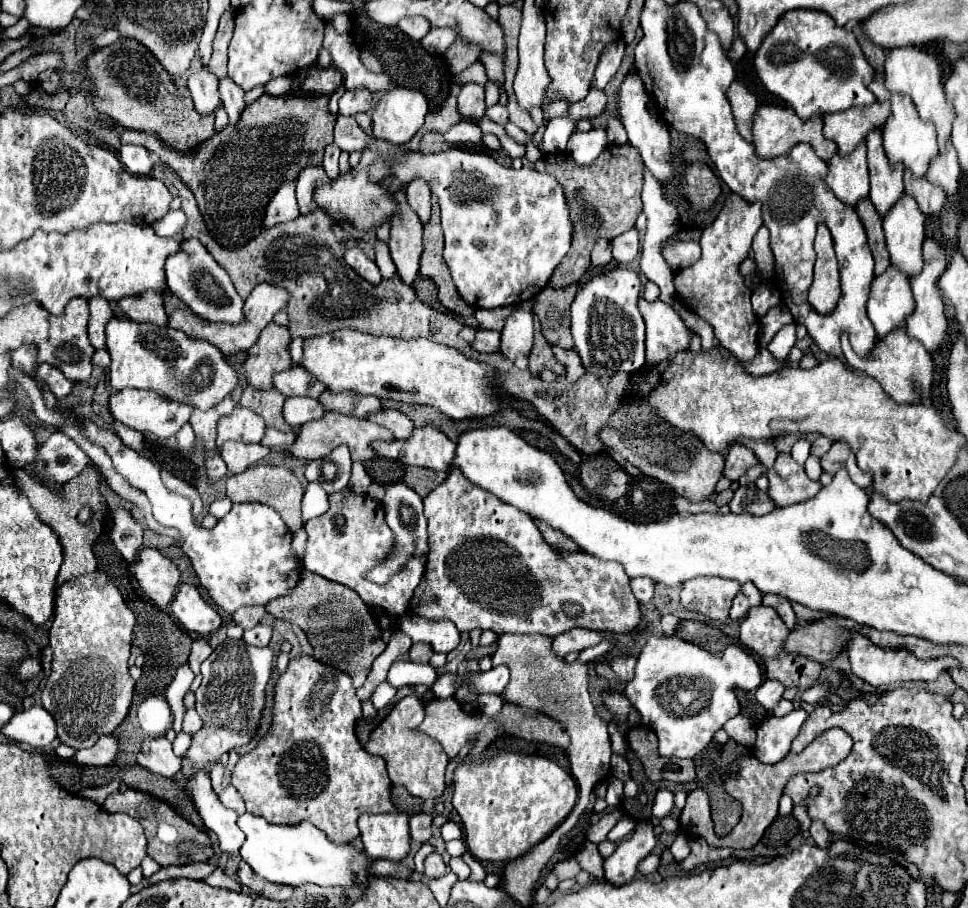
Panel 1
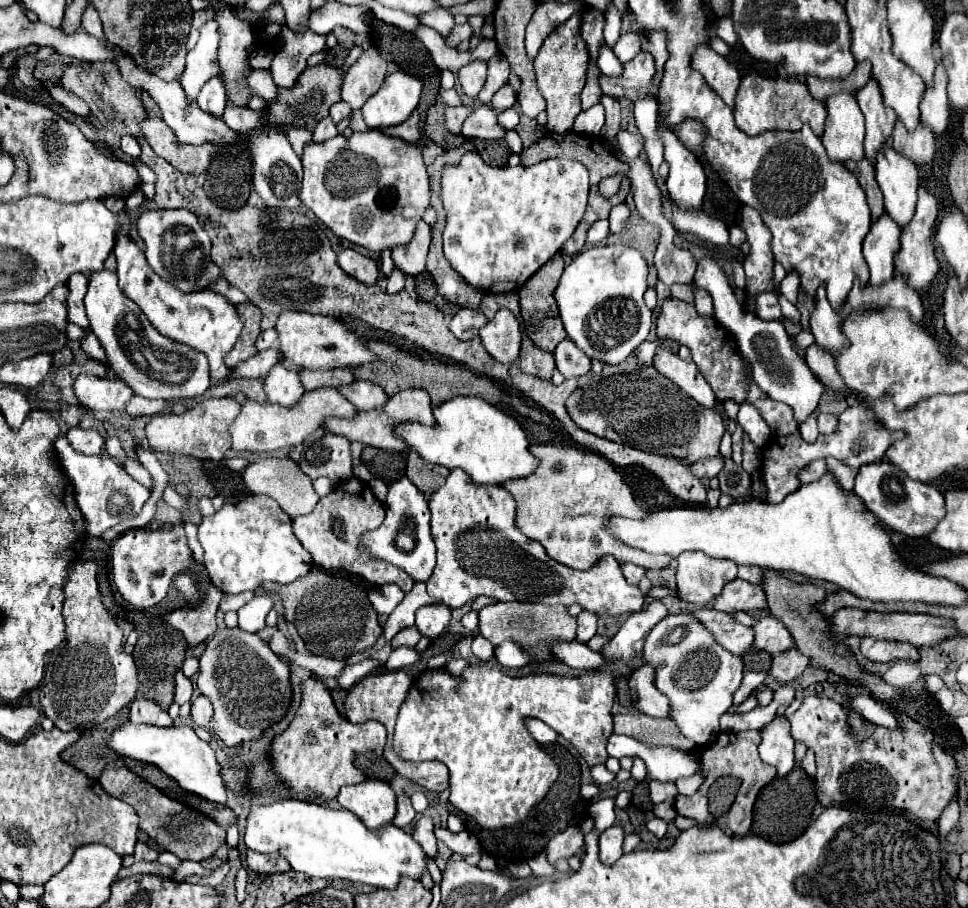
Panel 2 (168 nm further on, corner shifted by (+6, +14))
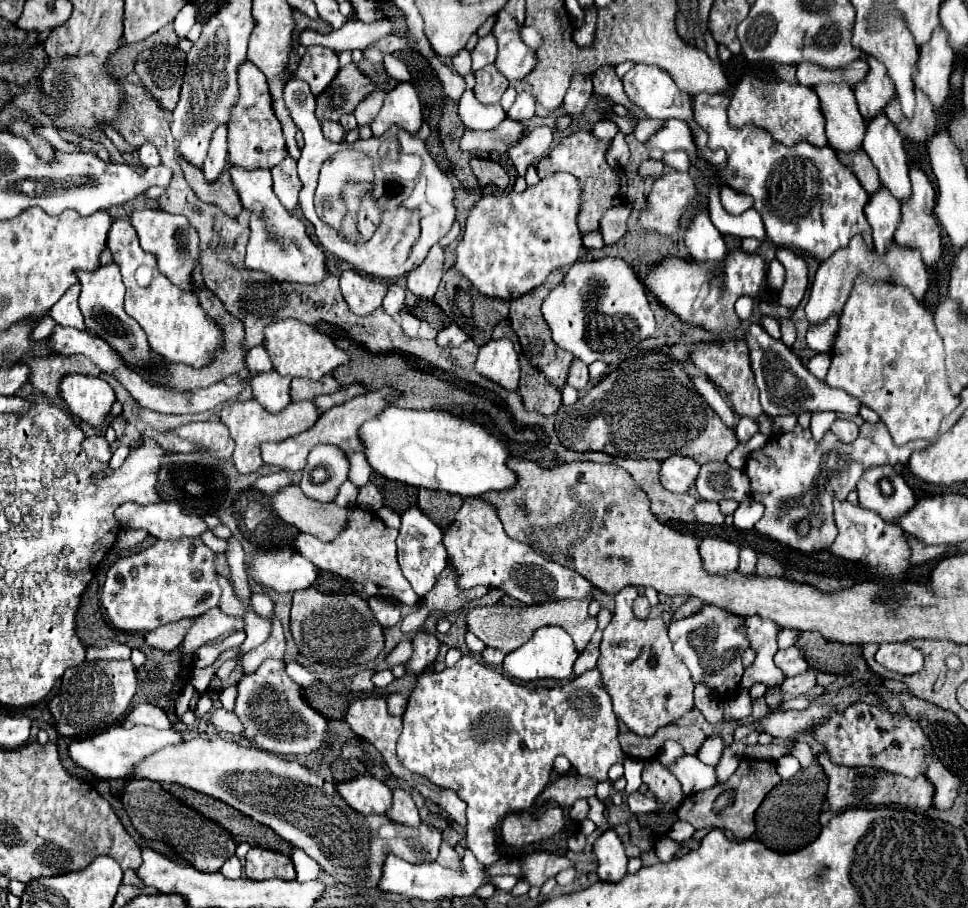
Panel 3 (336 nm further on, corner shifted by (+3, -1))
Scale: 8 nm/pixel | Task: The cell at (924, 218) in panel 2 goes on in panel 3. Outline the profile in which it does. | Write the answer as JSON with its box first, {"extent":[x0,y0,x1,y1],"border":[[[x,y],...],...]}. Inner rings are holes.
{"extent":[895,166,943,268],"border":[[[911,166],[909,176],[911,176],[911,186],[913,186],[913,196],[909,202],[901,206],[901,224],[895,232],[895,242],[905,248],[917,248],[921,252],[921,258],[925,258],[925,266],[933,268],[941,260],[941,252],[943,252],[941,250],[941,228],[933,216],[935,190],[931,182],[927,180],[927,176],[917,166]]]}

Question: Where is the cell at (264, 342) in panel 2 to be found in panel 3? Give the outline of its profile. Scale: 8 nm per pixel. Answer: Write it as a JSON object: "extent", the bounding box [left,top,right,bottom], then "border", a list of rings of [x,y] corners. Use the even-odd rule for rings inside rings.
{"extent":[247,346,273,374],"border":[[[263,346],[251,348],[247,352],[247,368],[251,370],[251,374],[255,374],[255,372],[269,372],[273,368],[273,364],[269,360],[269,354],[265,352]]]}

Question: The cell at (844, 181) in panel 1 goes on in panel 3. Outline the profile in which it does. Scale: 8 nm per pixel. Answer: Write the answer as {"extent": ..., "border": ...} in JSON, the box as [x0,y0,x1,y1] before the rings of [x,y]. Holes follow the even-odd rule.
{"extent":[815,84,865,154],"border":[[[821,84],[815,88],[821,100],[821,112],[827,120],[825,132],[835,152],[853,154],[863,148],[865,120],[859,114],[853,88],[847,84]]]}

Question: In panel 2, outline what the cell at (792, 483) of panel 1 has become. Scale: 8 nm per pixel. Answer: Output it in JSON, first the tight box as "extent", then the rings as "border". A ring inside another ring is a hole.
{"extent":[800,459,830,483],"border":[[[818,459],[818,461],[810,463],[806,469],[802,469],[802,473],[800,473],[800,481],[802,481],[802,483],[812,483],[812,481],[822,479],[826,473],[830,473],[826,461],[824,461],[824,459]]]}

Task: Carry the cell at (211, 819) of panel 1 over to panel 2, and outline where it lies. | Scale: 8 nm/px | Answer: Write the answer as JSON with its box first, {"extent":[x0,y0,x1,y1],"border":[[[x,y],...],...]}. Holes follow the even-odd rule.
{"extent":[106,721,226,803],"border":[[[126,721],[116,727],[110,737],[106,739],[106,747],[112,753],[118,753],[128,759],[152,763],[160,767],[166,775],[174,777],[182,789],[188,793],[200,795],[212,803],[226,803],[226,789],[222,785],[222,777],[218,775],[218,761],[214,751],[206,741],[202,741],[192,725],[172,725],[172,727],[156,727],[146,723],[132,723]]]}

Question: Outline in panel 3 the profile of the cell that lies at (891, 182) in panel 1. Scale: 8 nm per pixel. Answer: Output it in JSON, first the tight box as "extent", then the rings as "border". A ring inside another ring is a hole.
{"extent":[855,58,895,122],"border":[[[867,58],[869,62],[869,76],[857,84],[855,96],[859,104],[861,116],[869,122],[879,114],[885,114],[887,104],[895,98],[893,82],[885,74],[885,66],[877,62],[875,58]]]}

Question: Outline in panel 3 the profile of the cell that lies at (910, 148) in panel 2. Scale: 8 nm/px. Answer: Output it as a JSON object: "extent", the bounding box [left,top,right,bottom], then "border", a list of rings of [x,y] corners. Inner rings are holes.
{"extent":[885,90,935,144],"border":[[[917,90],[917,104],[915,104],[915,114],[911,120],[907,120],[901,112],[901,106],[897,100],[893,100],[887,108],[885,108],[887,118],[895,124],[897,132],[913,142],[913,144],[927,144],[929,136],[933,136],[935,132],[935,112],[933,106],[929,106],[927,98]]]}

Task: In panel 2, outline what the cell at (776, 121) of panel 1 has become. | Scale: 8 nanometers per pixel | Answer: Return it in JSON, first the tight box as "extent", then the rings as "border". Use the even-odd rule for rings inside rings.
{"extent":[734,75,826,137],"border":[[[746,75],[742,77],[736,93],[734,119],[736,125],[748,135],[756,135],[764,131],[798,131],[804,123],[810,123],[812,131],[820,137],[826,121],[826,105],[810,95],[808,85],[804,85],[804,81]]]}

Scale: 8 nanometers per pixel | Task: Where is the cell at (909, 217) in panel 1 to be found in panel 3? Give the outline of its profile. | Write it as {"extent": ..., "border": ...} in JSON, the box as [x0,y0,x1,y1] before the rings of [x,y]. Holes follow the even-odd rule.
{"extent":[863,114,911,202],"border":[[[885,114],[867,124],[863,150],[869,154],[873,166],[879,170],[881,184],[889,188],[889,192],[899,202],[909,200],[911,180],[907,152],[903,148],[903,138],[897,134],[895,126]]]}

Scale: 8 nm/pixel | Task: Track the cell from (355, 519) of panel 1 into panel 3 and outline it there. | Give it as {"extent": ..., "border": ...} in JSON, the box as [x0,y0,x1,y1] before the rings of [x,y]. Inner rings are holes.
{"extent":[295,508,419,608],"border":[[[349,508],[349,524],[345,530],[341,530],[341,536],[331,542],[321,542],[315,536],[299,534],[295,540],[295,548],[301,556],[317,564],[317,568],[325,572],[333,572],[345,580],[353,580],[363,586],[365,594],[371,596],[385,596],[395,598],[397,602],[415,608],[419,602],[419,596],[413,592],[411,584],[401,574],[401,568],[397,564],[397,530],[387,528],[383,520],[375,512],[365,512],[363,508]]]}

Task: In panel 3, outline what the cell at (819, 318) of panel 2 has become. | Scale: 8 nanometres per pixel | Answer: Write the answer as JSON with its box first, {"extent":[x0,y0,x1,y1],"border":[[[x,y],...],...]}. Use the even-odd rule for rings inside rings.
{"extent":[805,236,929,326],"border":[[[855,236],[847,248],[833,252],[833,256],[829,256],[829,260],[821,262],[817,276],[813,280],[813,286],[811,286],[809,302],[805,306],[805,316],[807,316],[809,324],[817,326],[817,324],[825,322],[829,318],[829,314],[839,314],[859,276],[901,284],[901,286],[909,288],[909,292],[913,292],[913,298],[917,298],[917,300],[925,298],[925,290],[929,286],[929,272],[927,272],[923,260],[921,260],[921,254],[917,250],[907,250],[893,242],[889,252],[883,258],[879,258],[875,252],[869,252],[865,248],[861,236]]]}

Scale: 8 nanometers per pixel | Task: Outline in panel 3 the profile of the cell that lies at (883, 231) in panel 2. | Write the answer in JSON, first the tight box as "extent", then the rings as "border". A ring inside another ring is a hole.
{"extent":[865,186,901,256],"border":[[[881,186],[879,192],[873,194],[873,198],[869,198],[865,206],[865,216],[873,230],[875,252],[883,256],[885,250],[889,250],[893,236],[897,232],[897,222],[901,218],[901,204]]]}

